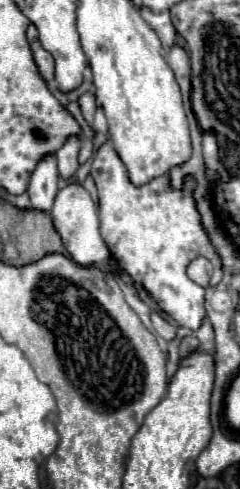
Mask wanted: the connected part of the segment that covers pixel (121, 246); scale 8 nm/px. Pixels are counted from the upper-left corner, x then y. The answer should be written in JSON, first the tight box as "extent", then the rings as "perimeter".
{"extent":[92,139,222,329],"perimeter":[[[108,139],[94,155],[92,177],[98,187],[98,217],[100,235],[106,241],[118,267],[126,271],[136,283],[142,283],[152,299],[178,325],[198,329],[204,311],[204,289],[186,275],[186,267],[196,257],[206,257],[214,265],[210,285],[216,287],[222,279],[222,263],[212,247],[208,233],[200,223],[200,211],[192,195],[192,175],[184,177],[182,189],[172,189],[168,175],[160,175],[140,187],[128,179],[128,169]]]}

